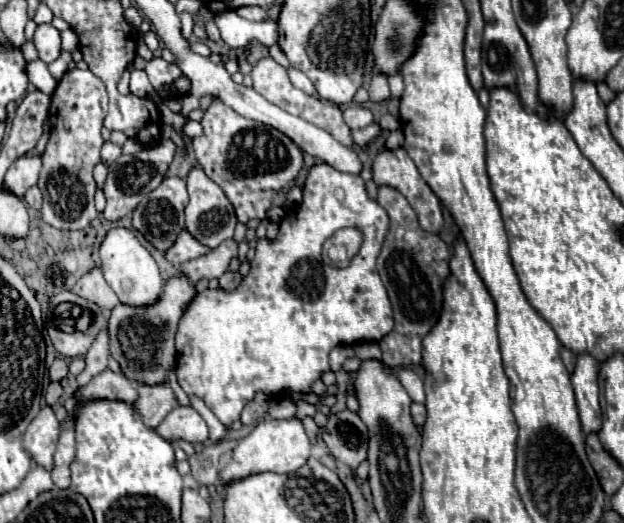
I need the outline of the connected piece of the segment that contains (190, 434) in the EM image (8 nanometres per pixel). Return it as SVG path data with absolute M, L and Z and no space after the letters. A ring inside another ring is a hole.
M176 406L156 428L156 432L168 440L186 440L186 442L206 442L208 440L208 426L202 416L192 406Z

